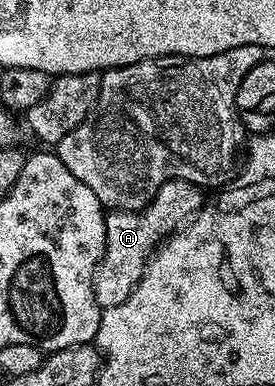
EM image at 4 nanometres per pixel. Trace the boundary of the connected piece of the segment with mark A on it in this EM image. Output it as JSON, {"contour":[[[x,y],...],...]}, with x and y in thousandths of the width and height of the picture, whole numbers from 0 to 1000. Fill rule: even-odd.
{"contour":[[[633,461],[556,508],[549,526],[513,544],[411,544],[382,580],[382,653],[345,697],[338,756],[353,788],[393,803],[440,788],[498,746],[549,661],[651,593],[695,573],[745,521],[742,484],[705,482],[687,466]]]}

